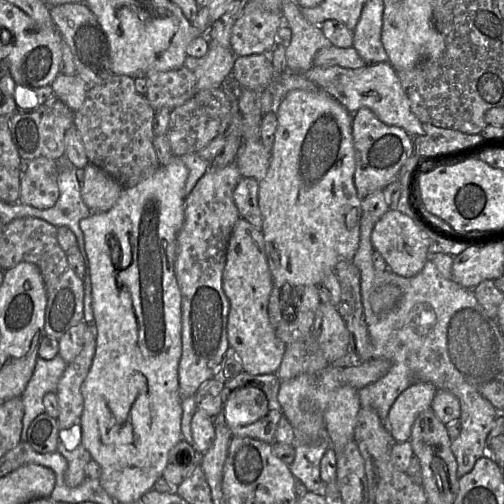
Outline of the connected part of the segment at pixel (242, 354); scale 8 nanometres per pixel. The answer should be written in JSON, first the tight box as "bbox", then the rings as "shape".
{"bbox":[223,217,286,375],"shape":[[[240,217],[233,227],[227,247],[223,291],[230,302],[227,320],[229,346],[235,350],[243,371],[253,375],[276,373],[286,350],[286,344],[277,337],[268,316],[272,289],[273,280],[265,254],[263,234]]]}

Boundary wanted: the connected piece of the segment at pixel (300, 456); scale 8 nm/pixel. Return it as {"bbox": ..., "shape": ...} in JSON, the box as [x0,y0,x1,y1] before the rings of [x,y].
{"bbox":[289,442,330,493],"shape":[[[330,442],[314,445],[296,444],[295,446],[295,458],[289,465],[290,471],[309,492],[321,493],[323,490],[325,484],[320,477],[320,464],[322,457],[330,447]]]}

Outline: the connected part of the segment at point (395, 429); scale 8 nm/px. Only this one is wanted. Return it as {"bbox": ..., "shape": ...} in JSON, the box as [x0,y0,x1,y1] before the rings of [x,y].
{"bbox":[386,382,437,442],"shape":[[[417,382],[408,387],[398,396],[391,407],[386,420],[386,427],[395,442],[410,441],[412,426],[415,419],[421,412],[431,408],[431,403],[437,390],[435,385],[431,383]]]}

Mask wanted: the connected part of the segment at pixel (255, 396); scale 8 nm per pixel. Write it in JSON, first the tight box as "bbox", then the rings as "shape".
{"bbox":[213,386,268,436],"shape":[[[243,386],[226,396],[221,412],[213,420],[225,424],[235,436],[233,430],[237,430],[236,427],[249,426],[265,417],[268,411],[268,400],[261,389]]]}

